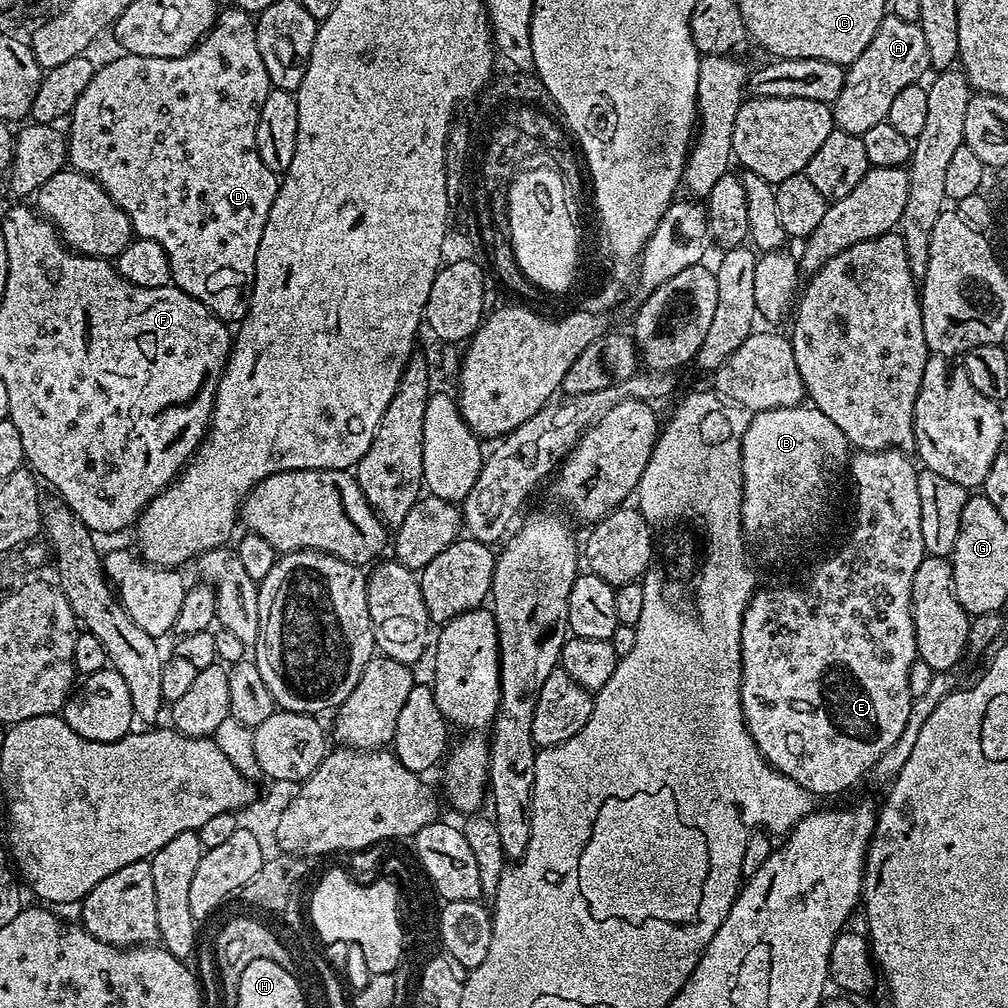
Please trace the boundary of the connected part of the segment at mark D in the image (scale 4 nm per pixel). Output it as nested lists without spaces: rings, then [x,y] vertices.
[[[225,7],[216,17],[216,25],[208,35],[184,56],[178,58],[146,58],[120,54],[117,60],[109,64],[100,64],[94,78],[90,78],[90,86],[82,90],[82,98],[74,102],[74,110],[67,121],[66,139],[68,141],[68,164],[75,171],[94,178],[114,198],[114,202],[130,218],[133,233],[141,240],[153,240],[166,250],[170,258],[172,284],[182,289],[190,298],[202,302],[212,311],[214,316],[225,322],[239,322],[248,313],[252,287],[254,286],[254,270],[258,258],[258,242],[262,242],[262,230],[266,230],[266,218],[270,214],[270,206],[274,206],[276,191],[280,189],[277,173],[271,172],[262,162],[256,145],[258,134],[258,114],[262,114],[262,102],[266,102],[266,94],[273,86],[266,74],[266,66],[262,62],[262,54],[258,54],[258,38],[253,17],[240,8]]]

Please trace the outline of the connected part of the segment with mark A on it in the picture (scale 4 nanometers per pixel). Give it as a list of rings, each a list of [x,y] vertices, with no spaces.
[[[888,14],[878,26],[870,46],[858,54],[853,64],[847,65],[842,94],[831,105],[832,119],[841,132],[863,137],[870,126],[878,126],[888,119],[890,105],[898,90],[917,83],[924,71],[929,71],[926,34],[919,24],[902,22],[902,18]]]

